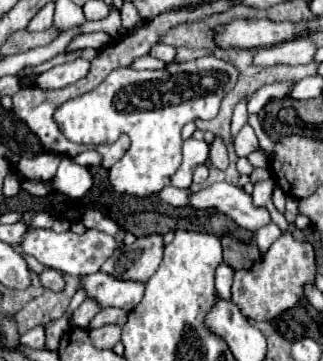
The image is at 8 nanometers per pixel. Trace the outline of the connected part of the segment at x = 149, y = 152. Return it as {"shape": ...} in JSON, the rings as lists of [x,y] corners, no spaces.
{"shape":[[[214,55],[186,63],[168,63],[160,71],[114,69],[96,89],[66,101],[54,117],[60,131],[82,145],[104,145],[116,141],[122,133],[130,135],[130,149],[108,169],[110,183],[118,193],[144,197],[168,187],[180,167],[180,131],[184,123],[216,117],[222,97],[234,89],[238,75],[232,63]]]}

